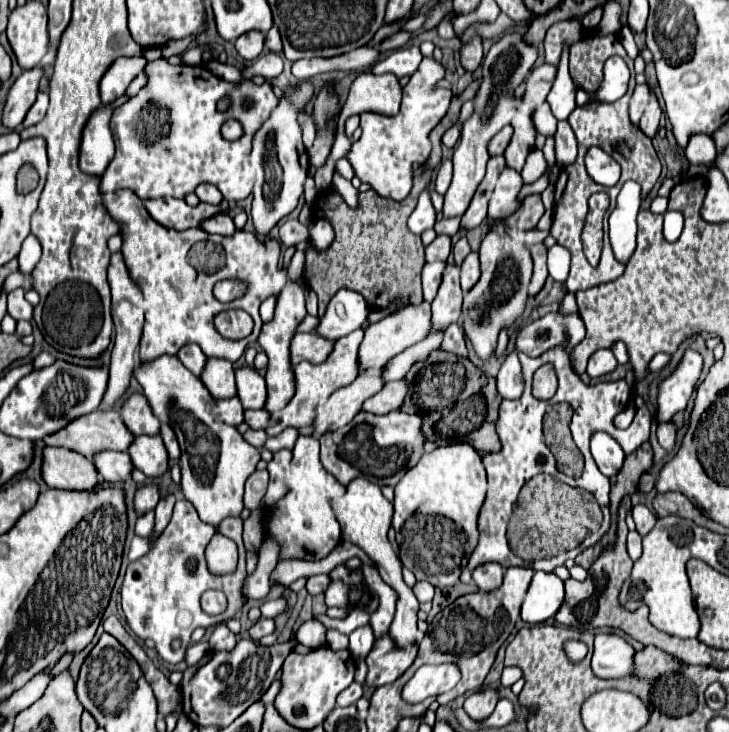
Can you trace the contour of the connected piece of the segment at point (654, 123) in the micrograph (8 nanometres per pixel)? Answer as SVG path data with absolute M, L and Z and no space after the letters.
M649 88L651 90L651 100L649 100L649 104L647 104L647 110L645 110L645 114L641 116L641 122L639 122L639 128L649 136L649 138L653 138L655 134L657 134L657 130L659 130L659 120L661 120L661 106L659 106L659 102L657 102L657 96L655 96L655 92L653 92L653 88Z

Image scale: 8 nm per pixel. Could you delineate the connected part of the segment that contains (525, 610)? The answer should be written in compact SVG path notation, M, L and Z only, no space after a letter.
M535 572L521 606L521 620L527 624L541 624L549 620L559 610L563 598L563 580L551 572Z

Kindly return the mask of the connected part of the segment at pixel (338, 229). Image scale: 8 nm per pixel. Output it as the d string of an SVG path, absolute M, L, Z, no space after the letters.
M461 94L453 96L447 114L441 118L435 130L431 130L431 142L433 142L431 156L423 164L425 168L423 174L419 174L413 180L413 190L403 202L383 198L373 190L369 190L369 192L359 192L357 208L349 208L339 192L323 190L317 194L315 204L311 208L313 218L329 220L335 230L333 246L329 246L327 250L317 250L313 244L305 248L303 280L319 296L319 316L325 314L329 294L335 294L342 288L361 292L367 304L375 310L387 310L393 300L399 300L399 308L411 304L417 306L423 300L421 294L421 268L425 264L423 244L421 238L407 228L407 218L415 210L419 194L427 190L431 184L431 172L441 162L441 136L447 130L447 126L453 126L457 122L461 104L463 104L463 96Z

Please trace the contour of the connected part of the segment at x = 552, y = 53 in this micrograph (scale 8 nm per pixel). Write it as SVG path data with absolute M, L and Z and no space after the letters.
M565 20L565 22L557 22L553 24L549 30L547 30L547 36L545 36L545 60L553 66L559 64L559 56L561 56L561 48L563 48L563 42L567 44L573 44L577 40L581 40L583 36L587 36L591 32L583 30L581 22L573 20Z

